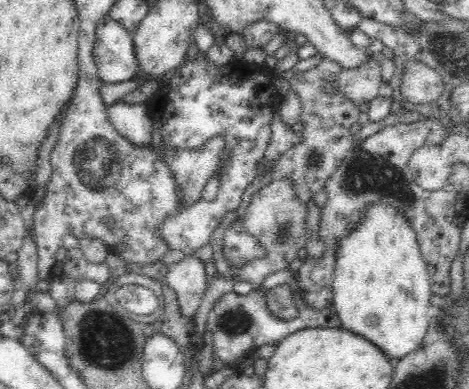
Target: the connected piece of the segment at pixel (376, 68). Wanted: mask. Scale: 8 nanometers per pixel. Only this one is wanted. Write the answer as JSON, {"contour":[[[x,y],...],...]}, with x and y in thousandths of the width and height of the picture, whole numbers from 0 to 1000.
{"contour":[[[789,154],[763,172],[731,177],[716,193],[716,211],[729,239],[770,272],[808,244],[817,211],[810,162]]]}

